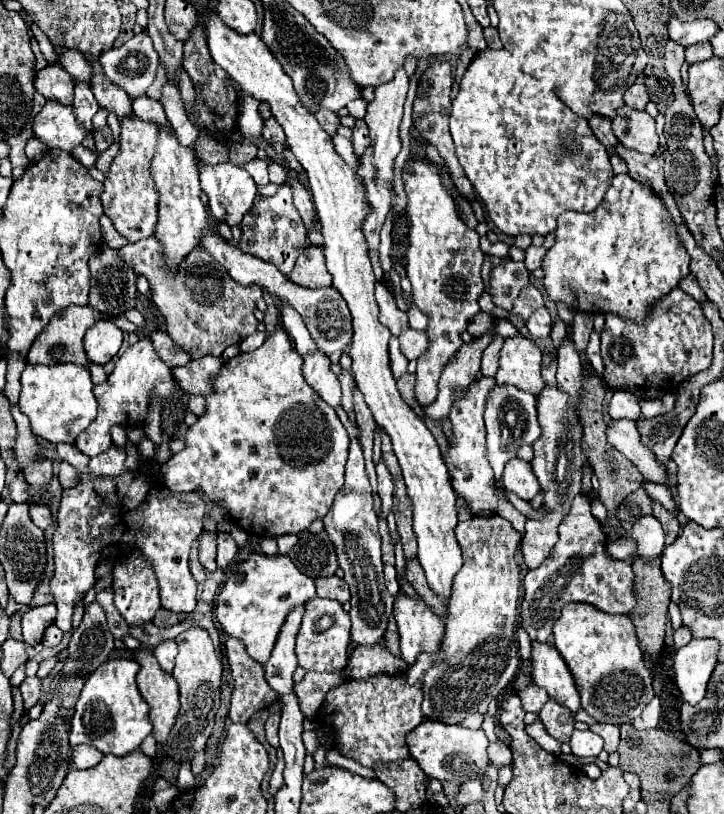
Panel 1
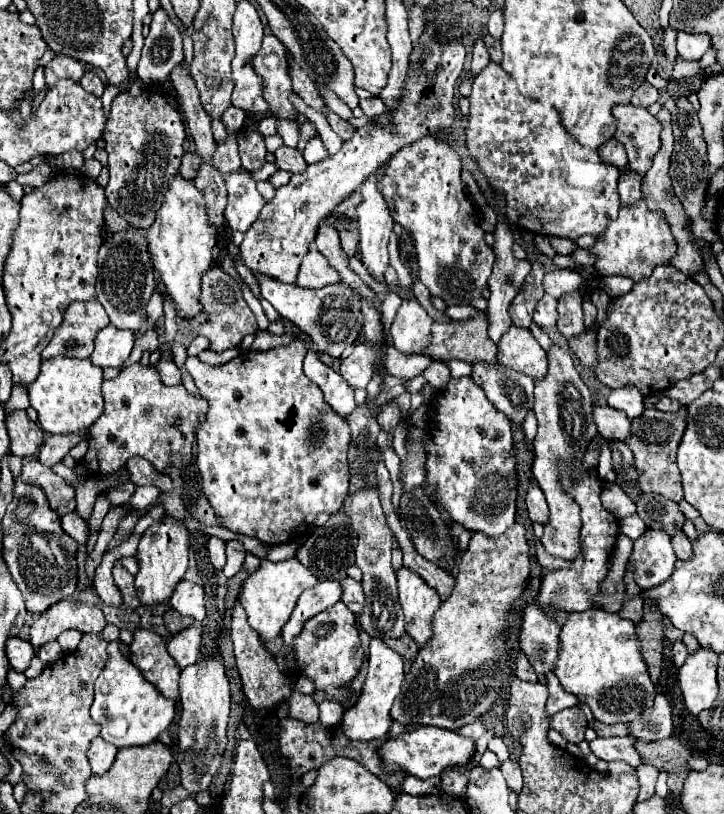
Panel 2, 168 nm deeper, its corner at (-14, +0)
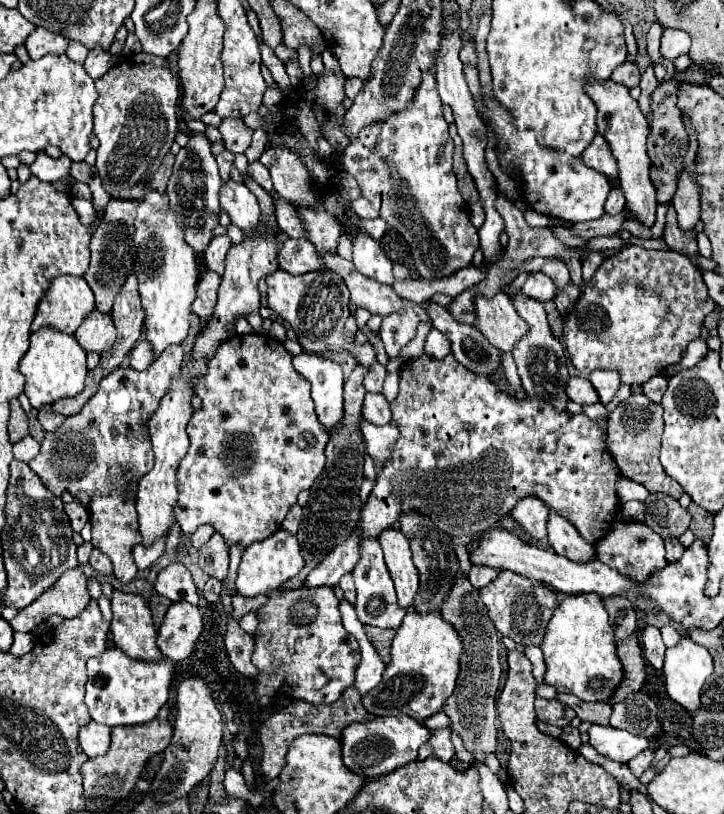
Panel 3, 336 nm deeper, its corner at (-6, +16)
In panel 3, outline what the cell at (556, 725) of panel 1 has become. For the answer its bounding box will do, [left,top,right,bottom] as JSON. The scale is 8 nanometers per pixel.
[535,698,575,728]

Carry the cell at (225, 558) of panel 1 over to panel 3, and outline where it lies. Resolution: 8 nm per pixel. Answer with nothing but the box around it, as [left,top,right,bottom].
[199,532,229,580]

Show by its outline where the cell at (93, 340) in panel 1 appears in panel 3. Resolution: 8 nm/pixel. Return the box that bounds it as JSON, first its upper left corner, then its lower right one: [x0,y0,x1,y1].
[75,310,115,352]

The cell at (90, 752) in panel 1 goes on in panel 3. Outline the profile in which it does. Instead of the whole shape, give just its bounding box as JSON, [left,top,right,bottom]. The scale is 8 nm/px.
[79,720,111,758]

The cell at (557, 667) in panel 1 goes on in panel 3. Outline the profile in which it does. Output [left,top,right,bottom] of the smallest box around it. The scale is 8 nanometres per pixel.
[481,572,557,646]

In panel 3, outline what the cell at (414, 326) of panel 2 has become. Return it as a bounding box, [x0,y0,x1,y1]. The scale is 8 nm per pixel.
[379,300,419,360]

